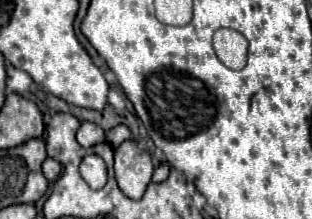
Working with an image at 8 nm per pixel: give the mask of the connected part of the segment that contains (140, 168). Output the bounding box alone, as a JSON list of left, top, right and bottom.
[114,141,154,199]

